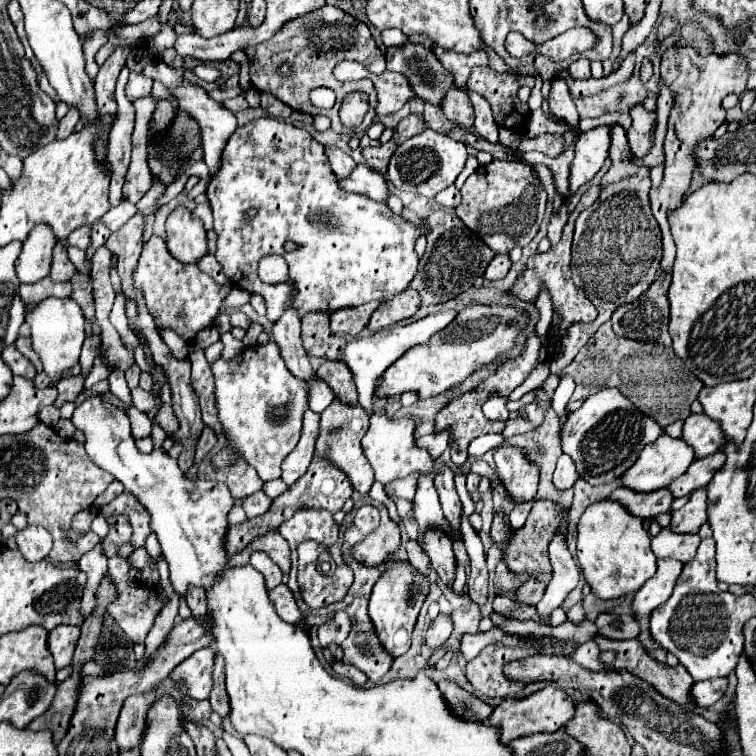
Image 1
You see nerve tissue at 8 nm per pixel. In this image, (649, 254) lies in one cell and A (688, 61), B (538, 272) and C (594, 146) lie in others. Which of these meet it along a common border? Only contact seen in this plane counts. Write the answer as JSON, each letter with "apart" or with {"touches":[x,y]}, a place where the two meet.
{"A":{"touches":[658,225]},"B":{"touches":[571,271]},"C":{"touches":[610,142]}}

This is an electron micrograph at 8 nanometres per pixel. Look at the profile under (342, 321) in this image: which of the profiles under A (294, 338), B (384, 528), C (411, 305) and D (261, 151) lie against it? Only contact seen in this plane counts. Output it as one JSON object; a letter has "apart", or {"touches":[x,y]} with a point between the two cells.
{"A":"apart","B":"apart","C":{"touches":[369,318]},"D":{"touches":[350,306]}}

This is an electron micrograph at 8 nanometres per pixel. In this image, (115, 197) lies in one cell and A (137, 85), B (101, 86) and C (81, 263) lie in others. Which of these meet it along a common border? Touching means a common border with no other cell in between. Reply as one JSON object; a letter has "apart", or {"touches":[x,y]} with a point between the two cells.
{"A":{"touches":[125,92]},"B":{"touches":[119,73]},"C":"apart"}

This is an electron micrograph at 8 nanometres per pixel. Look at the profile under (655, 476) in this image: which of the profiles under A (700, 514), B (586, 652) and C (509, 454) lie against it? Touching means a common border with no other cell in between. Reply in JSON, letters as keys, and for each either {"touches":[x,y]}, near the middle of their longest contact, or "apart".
{"A":"apart","B":"apart","C":"apart"}

